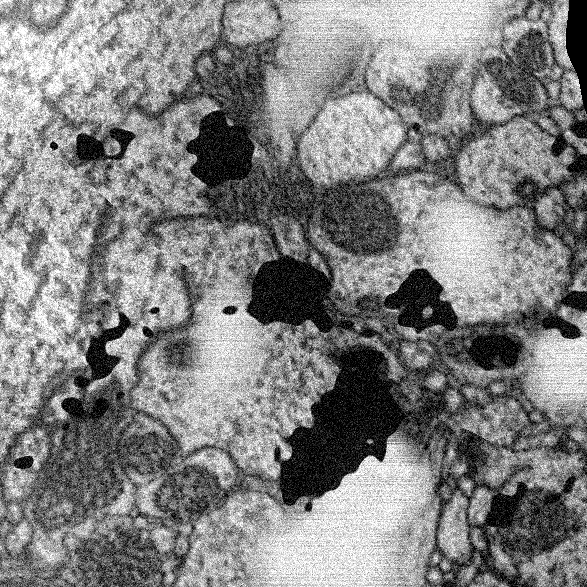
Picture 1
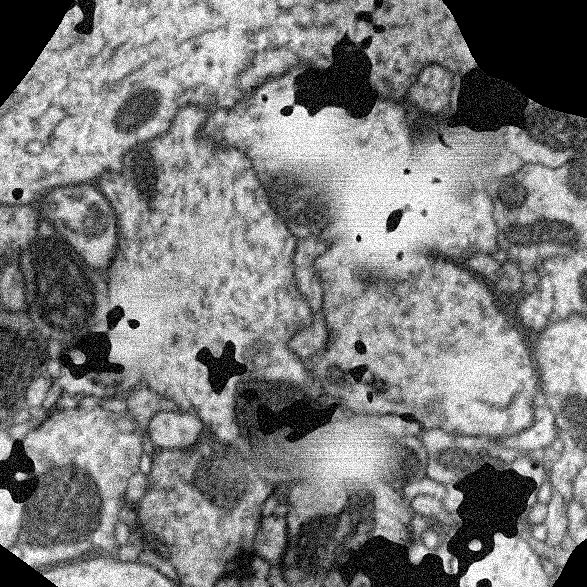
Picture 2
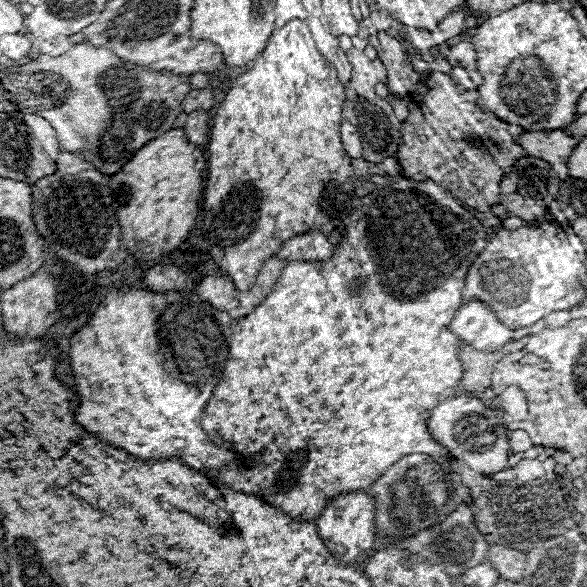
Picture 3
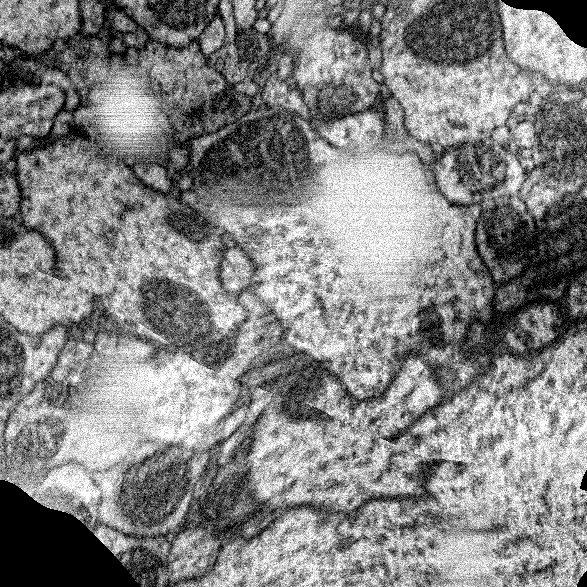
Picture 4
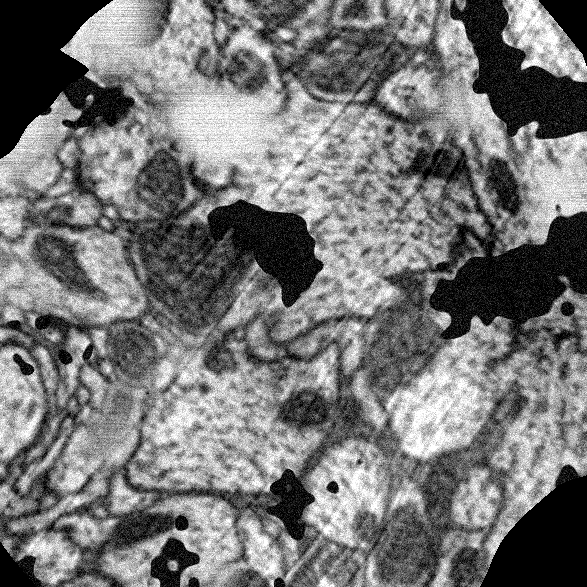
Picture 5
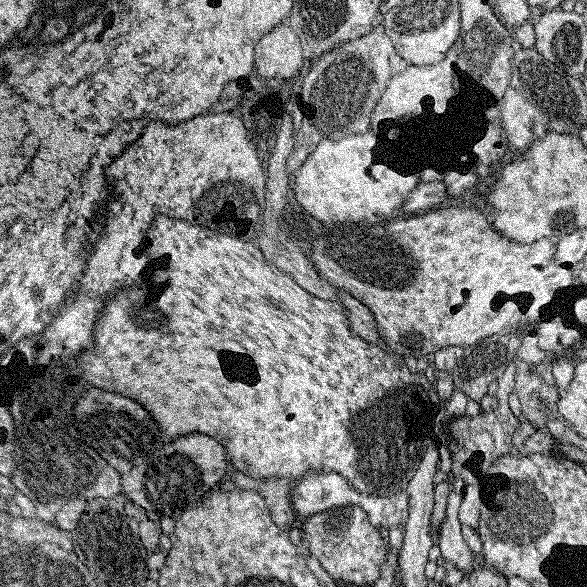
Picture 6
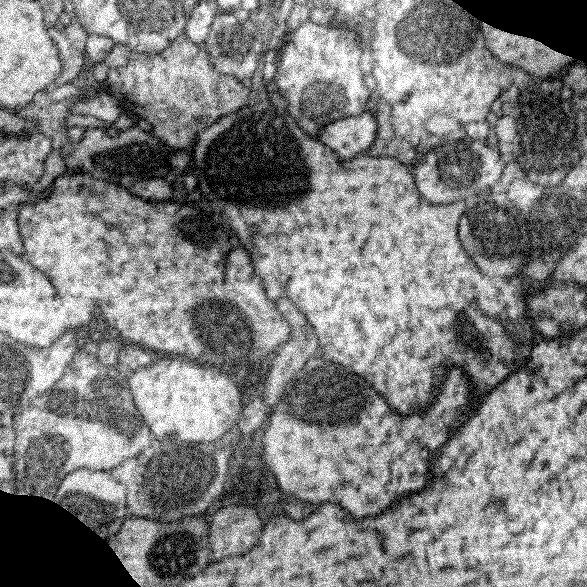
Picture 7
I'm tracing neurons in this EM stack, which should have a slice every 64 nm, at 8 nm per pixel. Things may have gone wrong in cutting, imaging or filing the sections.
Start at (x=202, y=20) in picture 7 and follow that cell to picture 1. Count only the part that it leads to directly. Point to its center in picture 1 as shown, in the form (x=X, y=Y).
(x=483, y=502)

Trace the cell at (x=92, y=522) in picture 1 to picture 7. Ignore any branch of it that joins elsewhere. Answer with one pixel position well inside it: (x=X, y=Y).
(x=586, y=171)

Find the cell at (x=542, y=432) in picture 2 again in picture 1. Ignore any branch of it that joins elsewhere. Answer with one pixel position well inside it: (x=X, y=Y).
(x=550, y=207)

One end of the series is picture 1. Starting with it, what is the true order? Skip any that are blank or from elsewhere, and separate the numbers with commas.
1, 6, 4, 7, 3, 5, 2

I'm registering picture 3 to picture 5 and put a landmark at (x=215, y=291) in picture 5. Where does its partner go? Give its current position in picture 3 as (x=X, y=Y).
(x=383, y=248)

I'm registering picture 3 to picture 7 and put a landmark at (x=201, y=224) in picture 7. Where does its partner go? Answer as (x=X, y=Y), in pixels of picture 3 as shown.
(x=340, y=199)

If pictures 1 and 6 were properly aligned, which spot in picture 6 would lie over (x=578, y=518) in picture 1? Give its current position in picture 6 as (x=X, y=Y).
(x=561, y=507)

